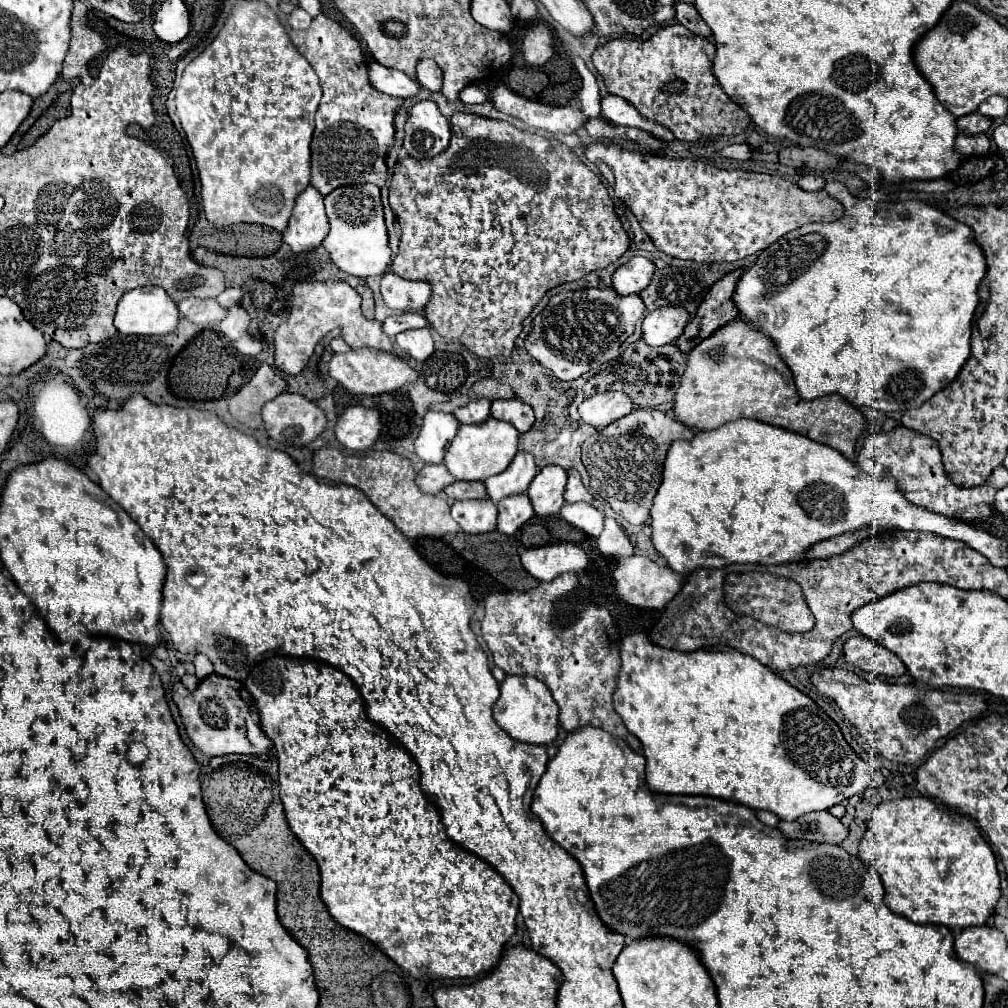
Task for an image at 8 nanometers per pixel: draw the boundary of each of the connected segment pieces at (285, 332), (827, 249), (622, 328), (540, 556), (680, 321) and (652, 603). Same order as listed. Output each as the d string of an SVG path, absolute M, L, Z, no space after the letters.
M301 282L293 288L293 306L287 322L275 332L275 366L287 374L299 374L313 354L315 344L333 328L341 328L341 336L351 348L379 348L399 354L391 340L381 332L377 320L367 320L361 314L361 296L345 282Z
M827 182L825 190L843 204L843 216L829 224L801 226L785 234L777 242L773 242L769 248L765 248L761 256L753 262L753 266L749 266L745 274L741 276L737 290L733 294L735 298L733 302L737 304L741 318L749 320L753 326L757 326L759 330L763 330L775 340L781 358L793 372L795 386L801 398L813 400L813 398L821 398L825 394L837 392L843 398L847 398L853 406L855 404L869 406L883 412L905 412L909 408L917 408L925 400L929 400L935 392L949 386L971 354L971 326L973 326L975 310L981 304L979 284L987 274L983 248L973 240L973 230L967 224L947 216L939 208L929 206L921 200L889 202L889 206L885 206L885 204L873 202L870 198L859 199L851 196L841 182Z
M559 286L533 310L533 330L525 340L525 348L559 380L577 380L585 372L603 370L621 356L621 344L633 334L643 312L641 296L621 296L613 288L577 290Z
M551 544L541 548L527 548L521 552L521 564L529 574L541 582L551 582L567 572L583 572L587 568L587 554L575 544Z
M681 306L657 308L643 320L643 340L655 348L671 344L683 334L689 320L689 312Z
M629 556L629 558L621 558L615 570L615 596L635 608L651 608L651 610L661 610L665 608L681 590L681 586L685 584L685 578L677 572L673 572L671 568L661 568L657 566L651 558L647 556Z

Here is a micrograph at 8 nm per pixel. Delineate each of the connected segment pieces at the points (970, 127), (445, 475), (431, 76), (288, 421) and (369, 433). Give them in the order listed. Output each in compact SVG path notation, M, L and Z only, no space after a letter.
M973 112L973 114L967 114L967 116L961 116L957 118L957 130L959 134L983 134L991 128L991 120Z
M431 464L431 466L423 466L421 472L417 472L415 484L423 494L439 494L445 486L453 484L455 478L451 476L451 472L443 466L443 464Z
M419 60L417 80L421 82L423 88L427 88L431 92L439 92L441 90L441 78L443 78L443 72L433 60Z
M281 394L261 410L269 436L283 446L305 446L327 426L325 412L299 394Z
M351 406L339 416L335 436L343 448L353 452L365 452L379 438L379 430L381 420L377 410L365 406Z

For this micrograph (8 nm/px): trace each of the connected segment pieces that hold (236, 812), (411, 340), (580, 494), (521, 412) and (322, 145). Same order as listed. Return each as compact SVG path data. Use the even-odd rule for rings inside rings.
M237 762L237 764L229 764L229 766L223 766L223 768L217 768L217 770L213 770L211 774L207 774L205 778L203 778L202 783L202 796L203 796L203 786L213 786L213 790L209 790L209 794L213 794L213 798L209 798L209 802L205 802L205 806L213 806L213 810L207 810L207 814L209 814L209 820L211 820L211 824L213 824L213 828L215 828L215 832L225 840L225 842L229 842L239 854L241 854L241 858L255 870L255 872L261 872L263 876L267 876L267 878L271 878L271 880L275 880L277 882L277 886L279 886L279 894L277 894L277 914L279 914L279 918L293 918L293 922L289 922L285 928L287 928L287 932L291 934L291 936L295 936L295 932L297 930L301 930L301 934L309 934L309 944L317 938L317 936L323 936L323 926L325 924L331 924L333 922L333 918L331 918L331 914L327 912L327 908L325 908L325 904L323 904L323 900L319 898L319 868L317 868L317 862L315 862L315 858L301 846L301 842L295 838L295 834L291 832L291 828L287 826L287 820L285 820L285 814L283 814L283 804L281 804L281 798L279 798L279 784L275 782L275 780L271 780L271 776L269 774L265 774L265 772L261 772L261 770L257 770L255 766L249 766L249 764L243 764L243 762Z
M427 328L423 330L405 330L395 336L397 346L413 360L427 360L433 354L433 338Z
M569 470L569 482L567 482L567 488L565 488L565 502L573 504L573 502L591 502L591 494L589 490L583 486L581 482L581 476L577 470Z
M519 398L495 400L491 404L491 416L497 418L497 420L511 422L519 432L527 432L533 426L533 422L535 422L531 406L521 402Z
M317 16L309 30L289 30L289 36L295 48L309 60L309 64L317 72L319 84L323 88L323 98L315 114L315 134L311 140L311 186L315 186L323 196L331 194L339 186L359 182L371 182L383 188L387 182L387 152L395 144L393 120L397 110L403 106L403 100L373 88L373 84L369 82L369 68L365 64L365 56L359 42L331 18Z

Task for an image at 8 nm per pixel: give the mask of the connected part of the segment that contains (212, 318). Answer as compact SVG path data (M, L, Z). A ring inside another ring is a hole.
M187 298L177 304L181 316L189 318L195 324L215 324L227 316L227 308L223 308L215 298Z

